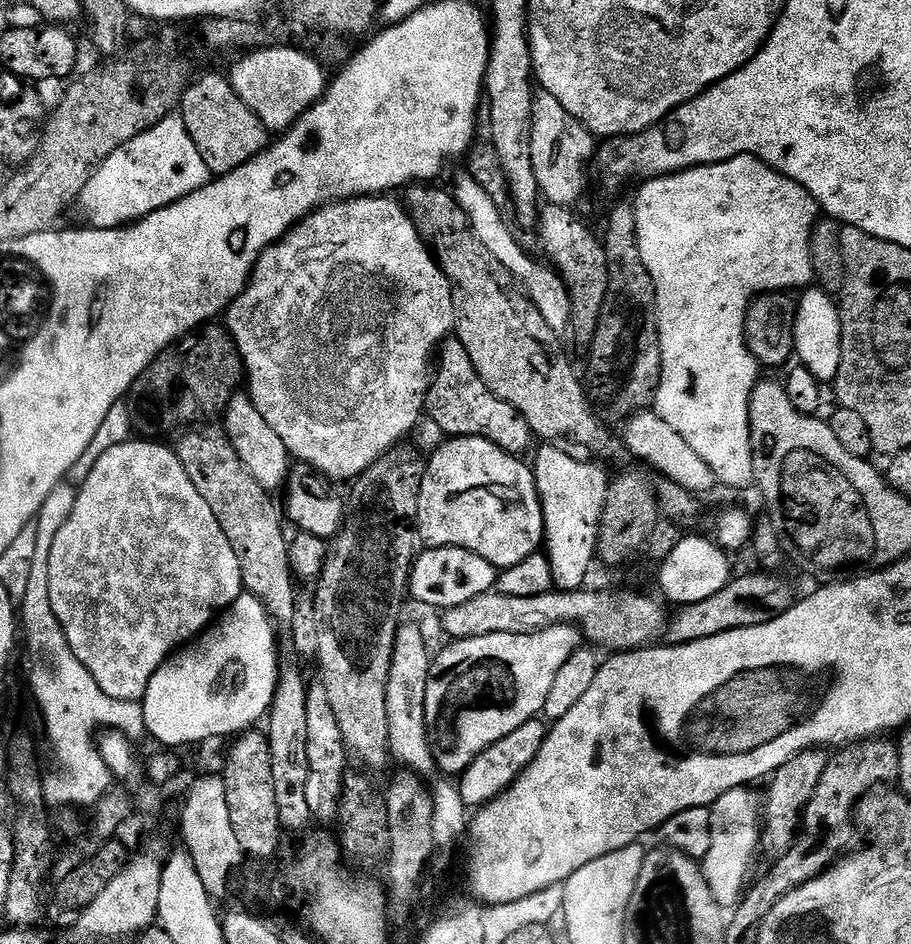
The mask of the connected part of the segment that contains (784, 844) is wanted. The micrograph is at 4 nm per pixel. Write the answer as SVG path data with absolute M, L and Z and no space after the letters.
M809 750L799 752L794 758L787 760L778 771L772 773L768 784L768 801L762 804L762 831L759 847L769 852L772 858L783 856L792 848L797 836L802 831L804 811L814 798L814 790L818 790L818 782L826 770L830 759L829 753L824 750Z

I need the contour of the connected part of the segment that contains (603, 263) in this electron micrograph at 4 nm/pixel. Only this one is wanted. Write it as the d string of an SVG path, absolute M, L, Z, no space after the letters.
M545 203L538 214L537 227L540 228L540 238L544 244L544 250L550 258L549 263L560 273L564 284L568 288L570 301L575 309L580 307L597 307L603 303L608 290L608 259L606 258L603 241L574 214L572 208L566 208L560 204Z

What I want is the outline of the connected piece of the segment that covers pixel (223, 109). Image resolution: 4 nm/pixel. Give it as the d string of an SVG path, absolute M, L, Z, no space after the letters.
M204 74L198 80L193 79L181 100L180 117L186 126L190 138L194 138L194 144L198 147L198 152L211 175L224 175L232 173L238 166L244 165L250 157L256 156L265 150L270 143L270 133L268 128L260 118L239 98L233 90L231 81L224 75Z

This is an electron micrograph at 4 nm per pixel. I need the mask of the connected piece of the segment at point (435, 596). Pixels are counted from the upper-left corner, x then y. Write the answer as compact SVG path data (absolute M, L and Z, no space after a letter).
M428 548L413 559L408 588L410 596L418 603L443 610L460 606L470 598L478 598L478 594L493 591L497 575L498 569L486 562L486 558L478 558L478 554L465 548Z

